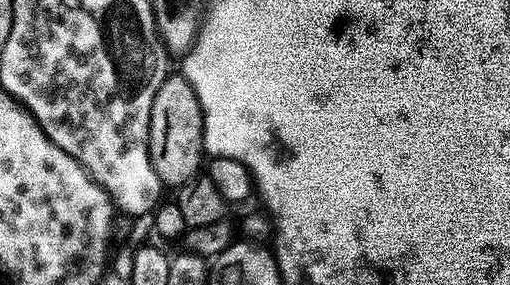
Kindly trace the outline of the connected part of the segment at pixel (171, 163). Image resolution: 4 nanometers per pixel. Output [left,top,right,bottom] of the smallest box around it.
[147,74,204,186]

